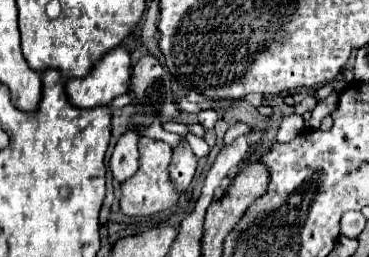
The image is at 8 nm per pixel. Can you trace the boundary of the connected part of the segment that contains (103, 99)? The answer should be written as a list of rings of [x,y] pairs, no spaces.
[[[124,47],[114,49],[92,69],[90,77],[84,81],[68,81],[66,95],[70,105],[78,109],[94,109],[98,105],[108,105],[114,97],[128,93],[130,89],[130,57]]]

